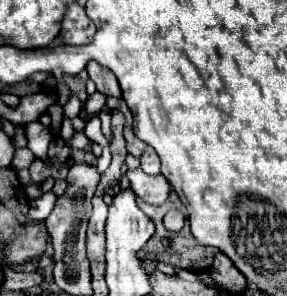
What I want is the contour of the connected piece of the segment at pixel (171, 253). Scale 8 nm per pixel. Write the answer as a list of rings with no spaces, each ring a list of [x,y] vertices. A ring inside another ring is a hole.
[[[145,205],[145,211],[149,213],[149,217],[153,219],[153,223],[157,227],[155,235],[149,239],[149,261],[163,261],[163,263],[177,265],[177,267],[183,267],[193,273],[209,271],[213,257],[217,253],[215,247],[199,245],[193,239],[189,225],[185,225],[179,233],[165,231],[161,217],[165,215],[167,205],[161,205],[161,207]],[[163,237],[169,239],[169,245],[163,245]]]

